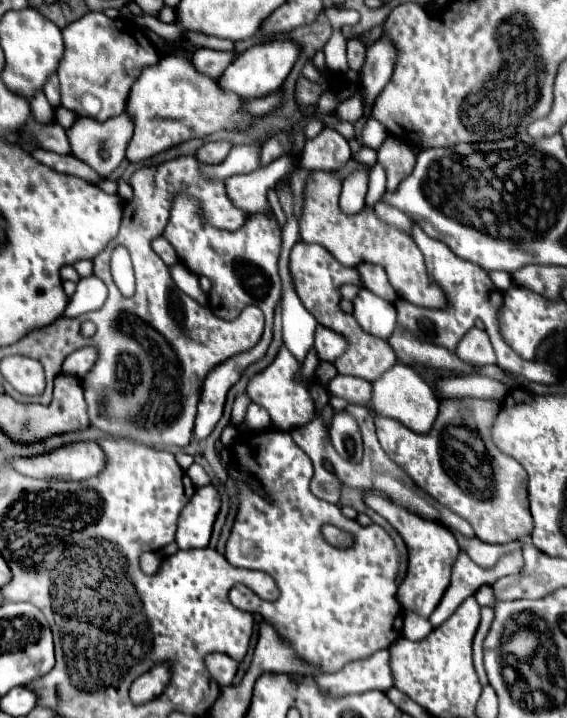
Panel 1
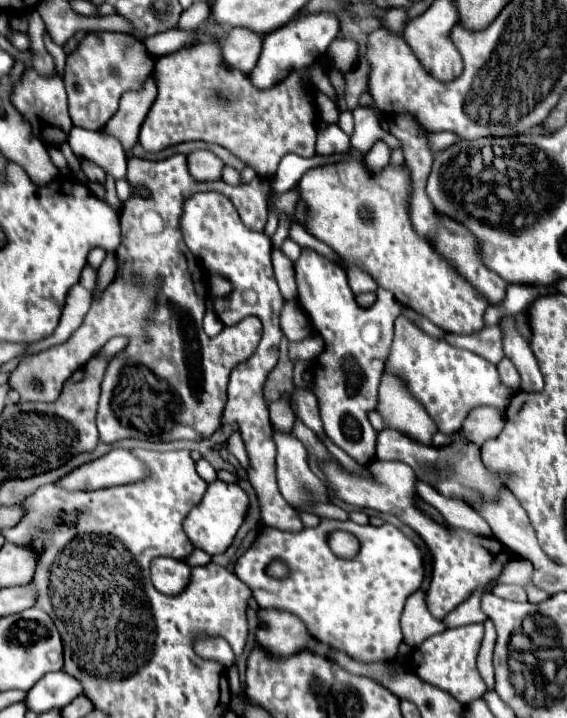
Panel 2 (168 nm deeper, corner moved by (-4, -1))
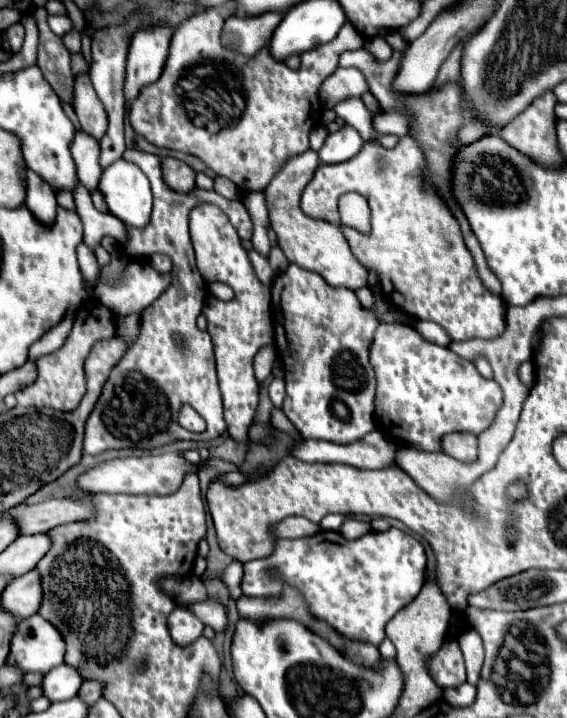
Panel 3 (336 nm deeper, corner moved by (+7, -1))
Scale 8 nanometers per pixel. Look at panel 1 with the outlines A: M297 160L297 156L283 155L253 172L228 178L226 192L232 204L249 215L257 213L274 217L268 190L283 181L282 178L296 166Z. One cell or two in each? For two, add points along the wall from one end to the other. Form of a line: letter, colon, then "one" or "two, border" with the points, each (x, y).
A: one

